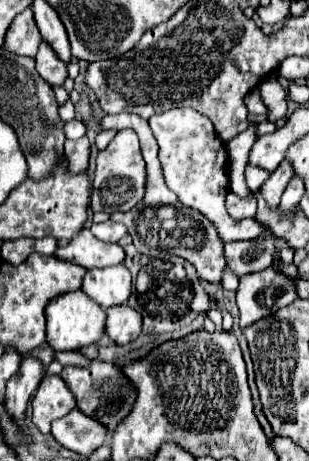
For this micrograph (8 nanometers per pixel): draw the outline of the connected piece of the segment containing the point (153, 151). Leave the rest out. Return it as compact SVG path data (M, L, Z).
M136 114L104 116L102 122L100 122L100 130L110 130L110 128L116 128L116 130L130 128L138 134L140 146L142 146L142 156L146 160L146 170L148 170L148 188L146 188L148 194L142 200L142 204L138 204L130 212L116 212L116 214L110 216L110 220L124 222L128 226L132 242L140 252L146 252L150 256L158 256L158 254L164 254L164 252L176 254L184 260L190 260L190 264L198 270L200 278L204 278L206 282L212 282L212 284L220 284L222 272L226 268L224 242L218 236L216 226L204 214L184 206L178 200L178 196L174 196L174 192L164 184L164 176L162 176L162 170L160 170L160 162L158 162L158 144L152 136L148 120L144 120Z

